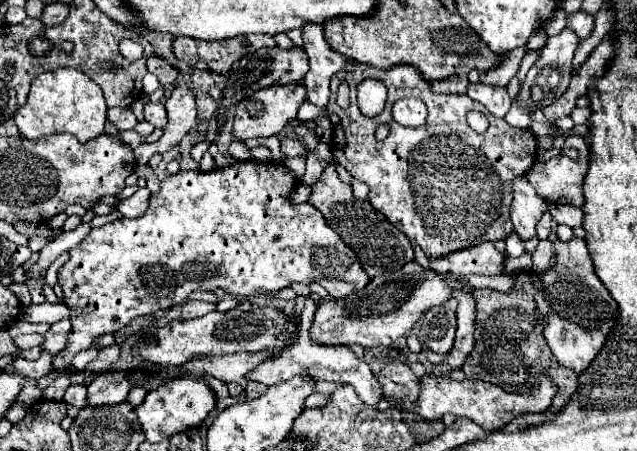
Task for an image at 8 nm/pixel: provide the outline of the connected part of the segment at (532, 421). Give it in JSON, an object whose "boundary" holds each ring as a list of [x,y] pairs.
{"boundary":[[[530,272],[516,274],[516,288],[510,294],[492,290],[492,288],[482,288],[472,292],[476,298],[476,346],[470,352],[470,356],[464,362],[464,372],[466,378],[480,378],[492,384],[498,384],[506,390],[512,392],[526,392],[534,386],[534,382],[540,376],[548,376],[558,388],[556,396],[552,398],[552,404],[546,412],[542,414],[524,414],[512,420],[506,426],[500,426],[496,432],[520,432],[530,426],[544,424],[548,420],[554,420],[564,404],[572,398],[572,394],[578,388],[578,376],[572,370],[566,370],[564,366],[558,364],[558,360],[552,356],[552,350],[548,348],[544,336],[542,336],[542,316],[540,310],[536,308],[534,294],[534,278]]]}

